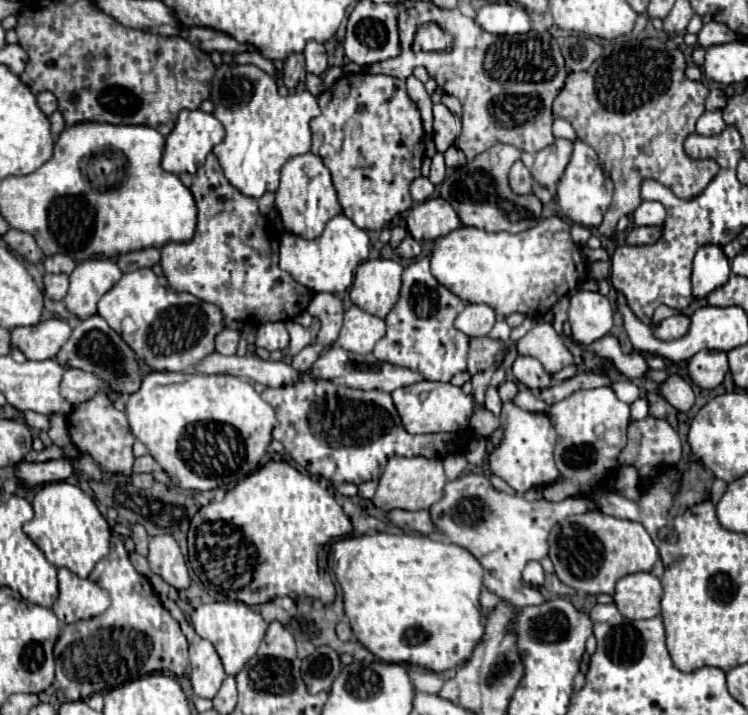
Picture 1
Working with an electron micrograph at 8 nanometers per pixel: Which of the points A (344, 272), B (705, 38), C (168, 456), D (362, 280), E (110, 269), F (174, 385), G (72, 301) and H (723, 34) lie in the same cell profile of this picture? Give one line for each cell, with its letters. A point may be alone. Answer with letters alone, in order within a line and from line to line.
A
B H
C F
D
E G

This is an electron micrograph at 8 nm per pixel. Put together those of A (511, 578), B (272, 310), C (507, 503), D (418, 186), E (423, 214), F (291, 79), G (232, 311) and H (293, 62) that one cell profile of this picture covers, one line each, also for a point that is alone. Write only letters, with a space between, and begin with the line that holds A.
A C
B G
D
E
F H

